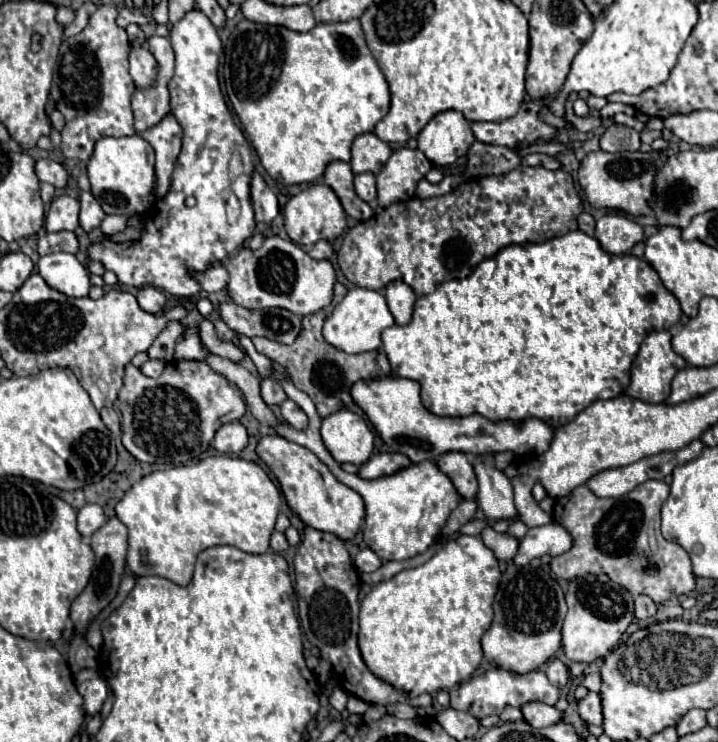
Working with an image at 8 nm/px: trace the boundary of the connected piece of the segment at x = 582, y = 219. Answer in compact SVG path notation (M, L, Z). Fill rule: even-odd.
M581 213L577 221L579 221L579 229L581 229L583 233L587 233L587 235L593 235L593 233L595 233L595 219L593 219L593 215Z

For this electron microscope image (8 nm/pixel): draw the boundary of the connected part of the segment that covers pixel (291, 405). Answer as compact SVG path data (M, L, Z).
M287 399L283 405L281 405L281 415L283 415L283 419L291 425L291 427L295 427L297 431L303 431L305 427L307 427L307 415L305 415L305 411L295 403L295 401L291 401L291 399Z

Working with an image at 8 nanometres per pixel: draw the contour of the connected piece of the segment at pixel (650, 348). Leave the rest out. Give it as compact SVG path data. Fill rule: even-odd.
M653 331L641 343L641 349L631 365L631 383L625 389L629 397L641 399L645 403L663 403L671 393L671 381L679 369L687 367L687 361L679 357L671 347L671 333L669 331Z

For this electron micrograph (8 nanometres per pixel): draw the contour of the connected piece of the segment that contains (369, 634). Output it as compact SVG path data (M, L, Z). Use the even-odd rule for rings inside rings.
M461 535L459 539L455 541L447 541L427 563L415 567L415 569L405 569L397 575L393 575L389 581L381 581L377 585L373 585L373 589L367 593L367 597L361 601L361 611L359 611L359 649L361 649L361 655L363 655L363 661L365 665L377 675L381 677L383 681L391 683L393 687L405 691L411 699L413 697L419 697L423 693L437 693L441 689L451 689L453 685L469 679L473 675L473 671L481 665L483 661L483 649L481 649L481 637L483 633L489 629L491 621L493 621L493 597L497 593L497 585L501 581L501 571L499 571L499 563L497 559L493 557L493 551L487 549L481 541L481 537L467 537L467 535Z

